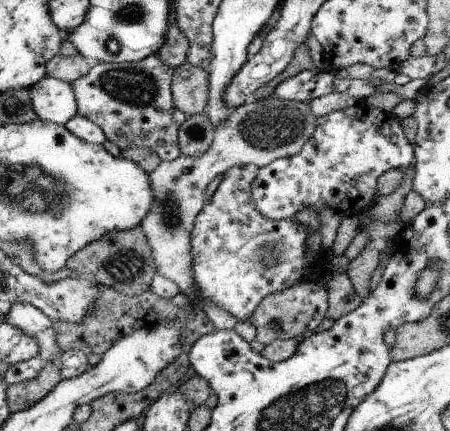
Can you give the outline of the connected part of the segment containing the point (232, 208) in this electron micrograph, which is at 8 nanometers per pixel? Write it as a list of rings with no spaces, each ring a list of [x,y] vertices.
[[[254,163],[230,167],[222,175],[222,180],[212,198],[197,216],[192,232],[193,280],[196,281],[195,296],[208,305],[218,305],[234,318],[245,323],[251,320],[253,312],[264,302],[266,296],[300,283],[315,282],[322,284],[325,271],[331,270],[328,262],[319,254],[314,262],[306,258],[306,227],[292,219],[271,219],[264,216],[253,203],[252,186],[256,183],[258,167]]]

